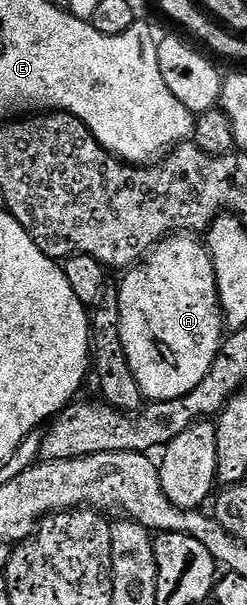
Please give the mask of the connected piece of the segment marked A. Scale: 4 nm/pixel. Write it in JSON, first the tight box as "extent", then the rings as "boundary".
{"extent":[117,237,223,401],"boundary":[[[170,237],[161,240],[144,260],[124,272],[125,280],[117,287],[119,297],[119,321],[121,322],[121,336],[123,337],[123,349],[127,353],[127,361],[131,361],[131,373],[135,373],[135,381],[139,381],[139,389],[142,396],[149,401],[171,401],[182,399],[213,367],[215,357],[219,353],[223,342],[223,320],[221,317],[221,302],[217,296],[217,282],[215,281],[215,269],[213,268],[212,254],[204,242],[196,243],[193,237]]]}

